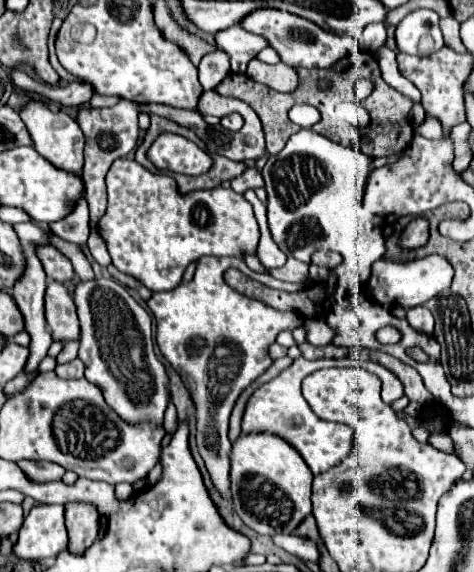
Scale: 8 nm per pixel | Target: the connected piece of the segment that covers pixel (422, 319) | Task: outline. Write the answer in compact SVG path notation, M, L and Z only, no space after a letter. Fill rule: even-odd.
M421 306L409 308L407 310L407 322L417 332L423 332L423 334L429 334L429 336L433 334L433 316L429 314L427 308L421 308Z

